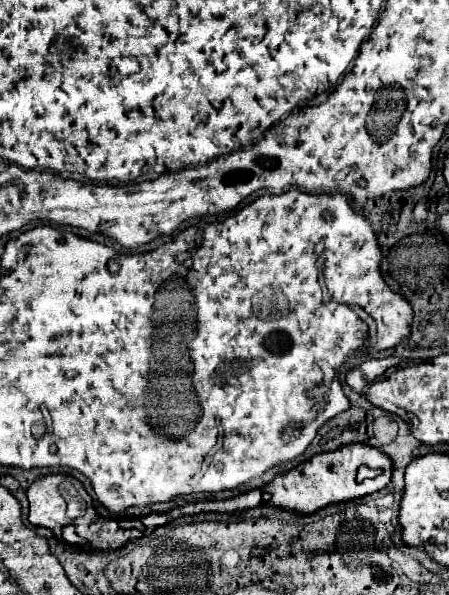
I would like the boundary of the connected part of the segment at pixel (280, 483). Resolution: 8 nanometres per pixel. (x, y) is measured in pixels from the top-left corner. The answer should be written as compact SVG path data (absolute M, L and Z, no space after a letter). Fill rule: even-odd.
M355 442L355 444L347 444L341 446L333 452L323 452L323 454L315 454L313 458L301 462L297 468L275 476L269 484L265 484L261 490L269 496L267 504L271 506L279 506L285 510L295 510L301 514L311 514L323 506L329 506L333 502L347 502L353 498L361 498L367 494L373 494L381 488L385 488L391 480L393 474L393 460L379 452L377 448L363 444L363 442ZM359 466L371 466L371 468L383 468L383 476L375 478L375 480L365 480L365 482L357 482L357 468Z

